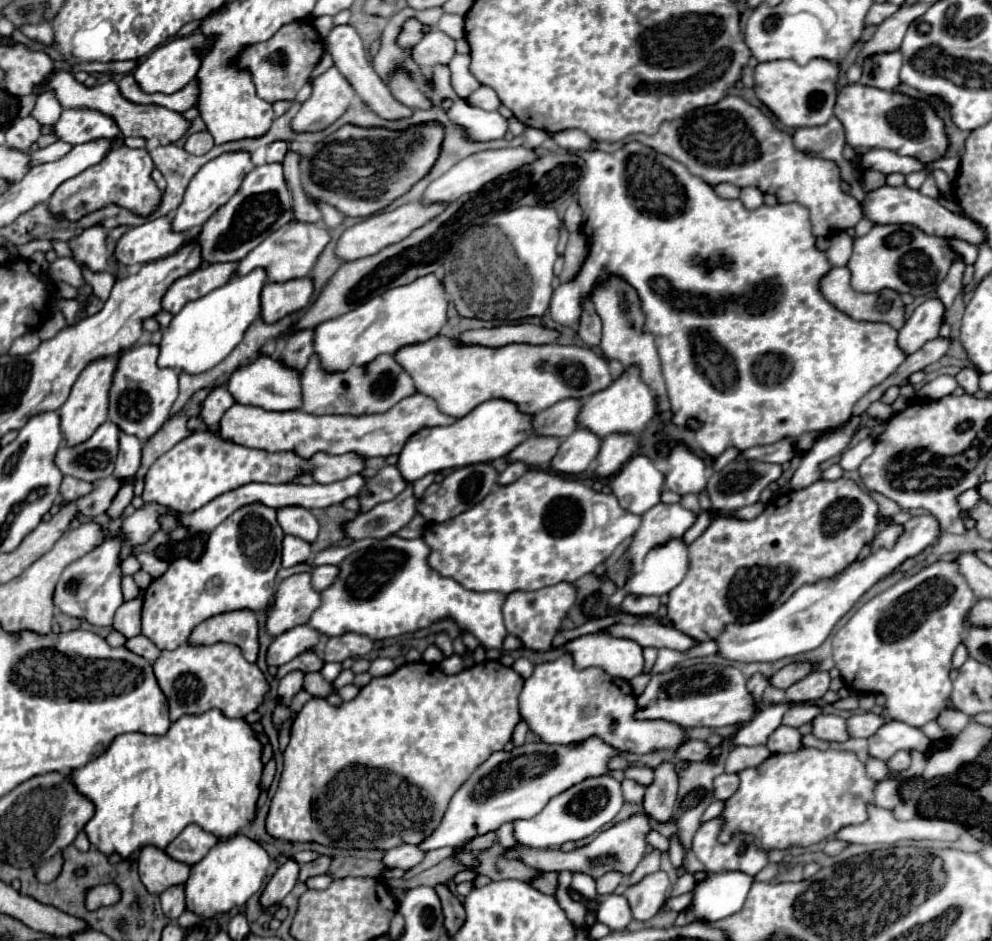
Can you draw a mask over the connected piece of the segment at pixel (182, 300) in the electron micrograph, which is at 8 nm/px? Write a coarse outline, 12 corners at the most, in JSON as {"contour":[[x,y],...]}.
{"contour":[[236,262],[210,264],[178,278],[162,310],[178,314],[186,302],[224,286]]}

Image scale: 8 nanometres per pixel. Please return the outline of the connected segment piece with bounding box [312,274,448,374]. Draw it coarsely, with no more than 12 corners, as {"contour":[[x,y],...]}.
{"contour":[[434,274],[316,326],[330,374],[438,336],[448,300]]}

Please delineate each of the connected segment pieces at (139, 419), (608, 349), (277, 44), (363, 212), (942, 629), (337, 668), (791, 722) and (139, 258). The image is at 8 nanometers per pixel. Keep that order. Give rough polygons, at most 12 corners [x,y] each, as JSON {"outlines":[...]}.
{"outlines":[[[158,346],[120,356],[108,418],[146,442],[170,416],[178,372]],[[618,278],[598,284],[600,348],[624,368],[638,366],[654,392],[664,390],[640,298]],[[306,20],[234,60],[256,94],[294,100],[324,54]],[[346,124],[302,188],[366,218],[430,172],[444,130]],[[934,562],[832,636],[858,694],[920,728],[952,692],[976,596]],[[339,662],[325,663],[320,673],[328,682],[333,682],[340,671]],[[792,706],[782,724],[800,728],[822,710],[816,706]],[[170,216],[128,230],[110,258],[122,266],[174,254],[188,232]]]}

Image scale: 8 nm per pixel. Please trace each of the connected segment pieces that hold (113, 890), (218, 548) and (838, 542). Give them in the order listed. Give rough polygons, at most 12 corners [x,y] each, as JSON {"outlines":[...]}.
{"outlines":[[[116,884],[86,890],[84,906],[92,912],[120,900]],[[242,506],[198,560],[150,582],[142,634],[176,650],[204,620],[264,610],[282,568],[270,506]],[[848,478],[716,518],[668,620],[694,640],[848,568],[878,504]]]}

